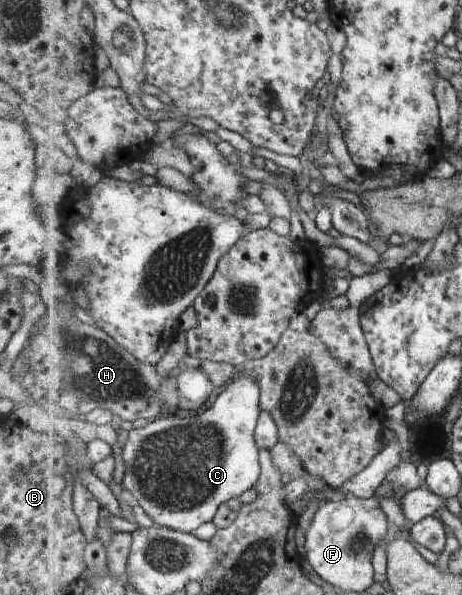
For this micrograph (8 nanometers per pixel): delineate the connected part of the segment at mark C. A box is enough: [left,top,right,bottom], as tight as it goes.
[121,375,261,533]

